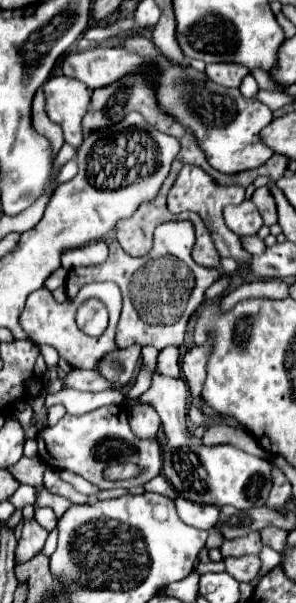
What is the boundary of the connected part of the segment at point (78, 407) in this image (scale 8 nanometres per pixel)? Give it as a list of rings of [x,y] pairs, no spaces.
[[[61,388],[55,394],[45,396],[45,408],[49,410],[55,404],[63,404],[69,414],[85,414],[97,410],[105,404],[123,404],[125,394],[121,390],[105,390],[105,392],[81,392],[75,388]]]

